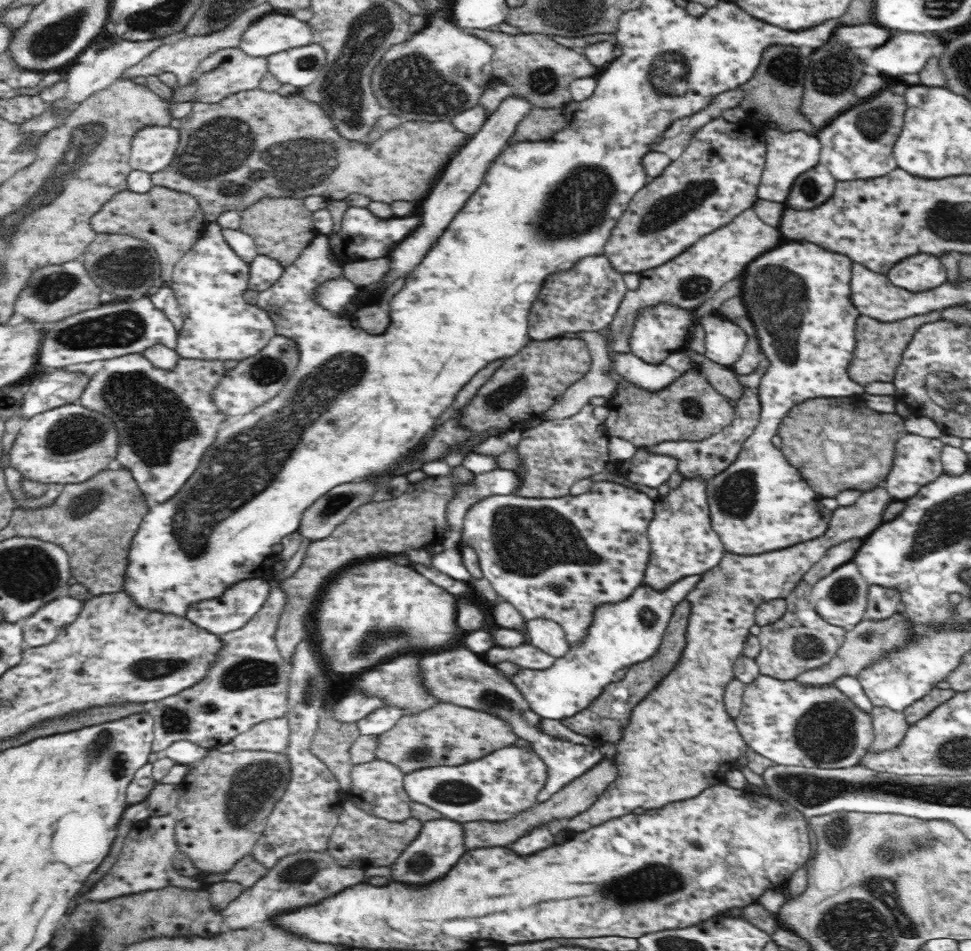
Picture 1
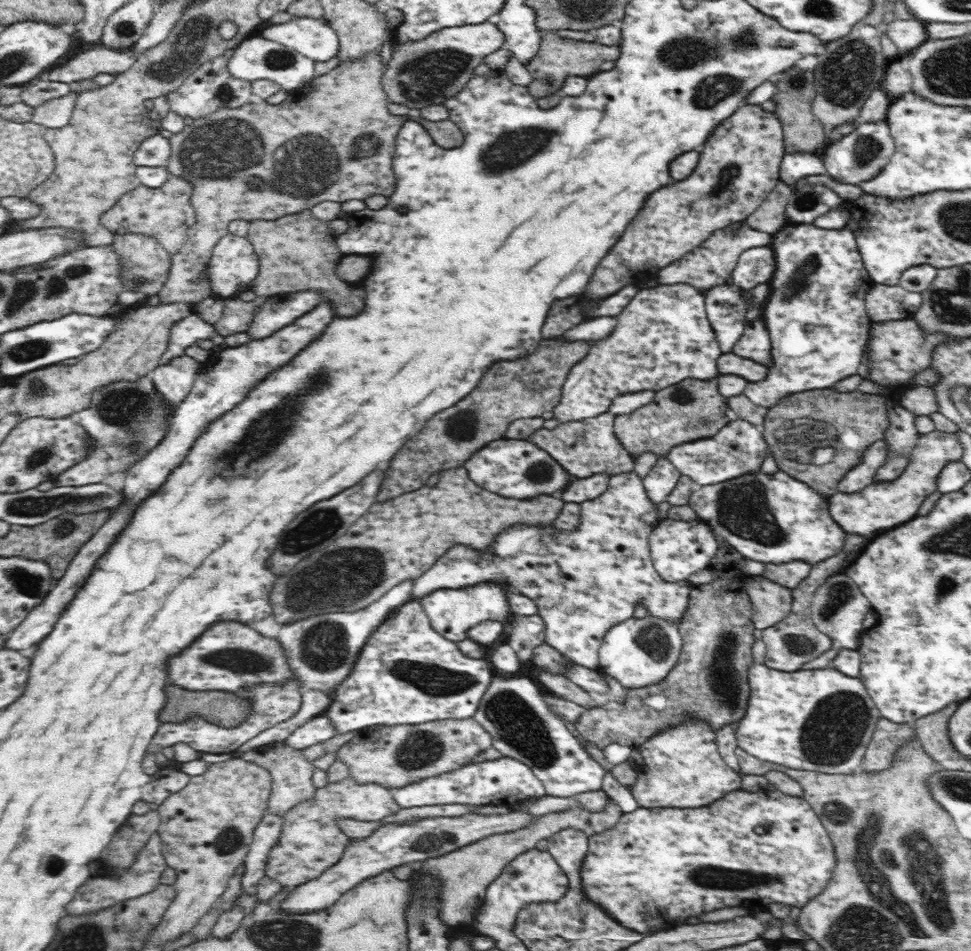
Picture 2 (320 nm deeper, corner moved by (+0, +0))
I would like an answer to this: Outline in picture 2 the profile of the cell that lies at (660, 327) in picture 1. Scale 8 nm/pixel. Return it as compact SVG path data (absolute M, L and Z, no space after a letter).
M686 283L659 284L640 289L616 318L616 328L606 338L596 340L588 354L568 372L560 404L552 410L552 416L558 424L597 417L608 411L612 401L621 394L656 392L682 382L685 378L716 379L720 376L717 360L723 352L707 317L704 292L695 286Z

